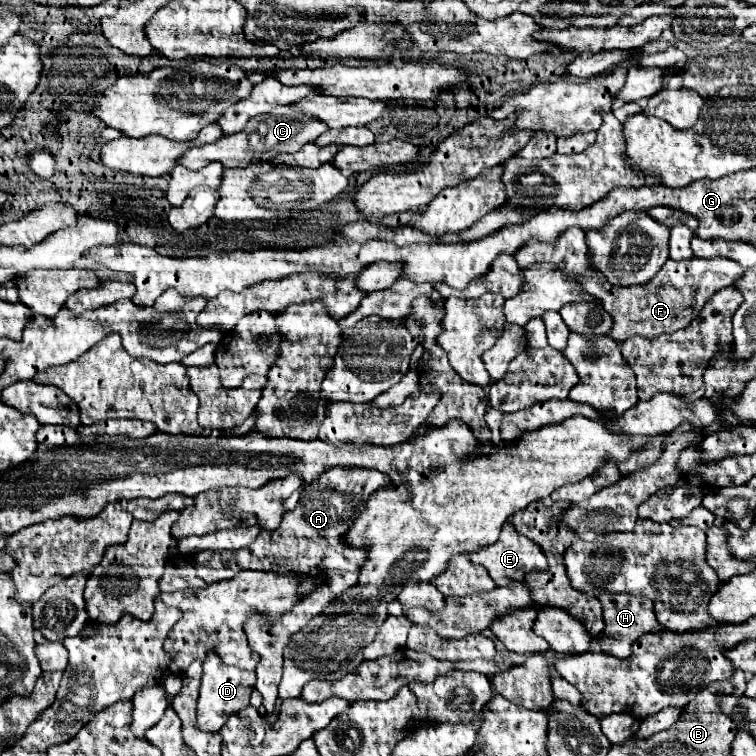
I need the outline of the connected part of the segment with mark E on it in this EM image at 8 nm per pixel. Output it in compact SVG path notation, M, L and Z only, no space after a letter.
M505 522L499 540L491 544L491 548L475 552L475 556L469 556L469 560L473 564L485 566L497 586L523 582L525 574L533 568L547 568L547 558L543 556L543 550L527 536L515 532L509 522Z

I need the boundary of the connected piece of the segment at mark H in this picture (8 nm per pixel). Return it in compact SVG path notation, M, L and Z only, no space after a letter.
M607 592L599 594L599 602L603 606L603 620L605 620L605 630L601 636L607 636L607 640L599 640L599 646L603 652L613 654L617 658L629 658L631 656L631 644L637 642L643 634L665 630L655 618L653 604L643 602L643 600L645 600L643 596L627 596L627 594L607 596Z

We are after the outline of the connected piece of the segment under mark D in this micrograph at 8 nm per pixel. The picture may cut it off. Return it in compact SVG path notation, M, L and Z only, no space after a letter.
M211 650L203 662L203 680L201 680L201 694L199 694L199 706L197 706L197 726L203 732L219 732L231 714L249 706L249 696L255 688L255 680L257 680L255 672L247 672L247 670L223 664L221 658Z

